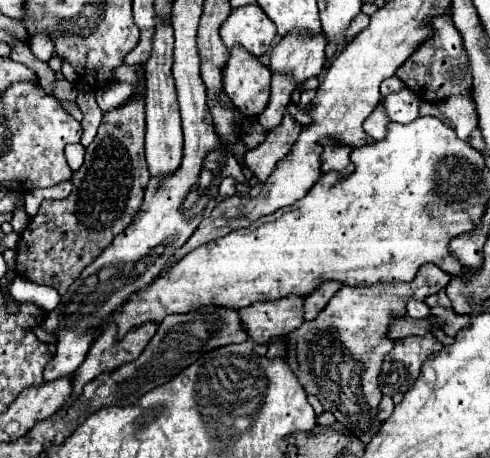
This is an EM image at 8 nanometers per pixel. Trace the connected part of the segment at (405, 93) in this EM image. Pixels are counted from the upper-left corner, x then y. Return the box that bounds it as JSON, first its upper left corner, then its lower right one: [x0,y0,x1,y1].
[385,87,419,123]

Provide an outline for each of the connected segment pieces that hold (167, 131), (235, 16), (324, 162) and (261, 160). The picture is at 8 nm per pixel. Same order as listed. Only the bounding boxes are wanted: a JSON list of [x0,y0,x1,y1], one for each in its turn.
[[145,17,183,177],[221,3,275,57],[321,145,355,175],[243,113,303,183]]

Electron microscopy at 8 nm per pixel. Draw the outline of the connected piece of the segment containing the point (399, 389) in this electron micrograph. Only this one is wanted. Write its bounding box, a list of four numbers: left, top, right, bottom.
[379,333,441,397]

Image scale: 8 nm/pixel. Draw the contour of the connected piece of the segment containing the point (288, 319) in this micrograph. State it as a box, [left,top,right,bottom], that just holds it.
[239,297,303,345]

